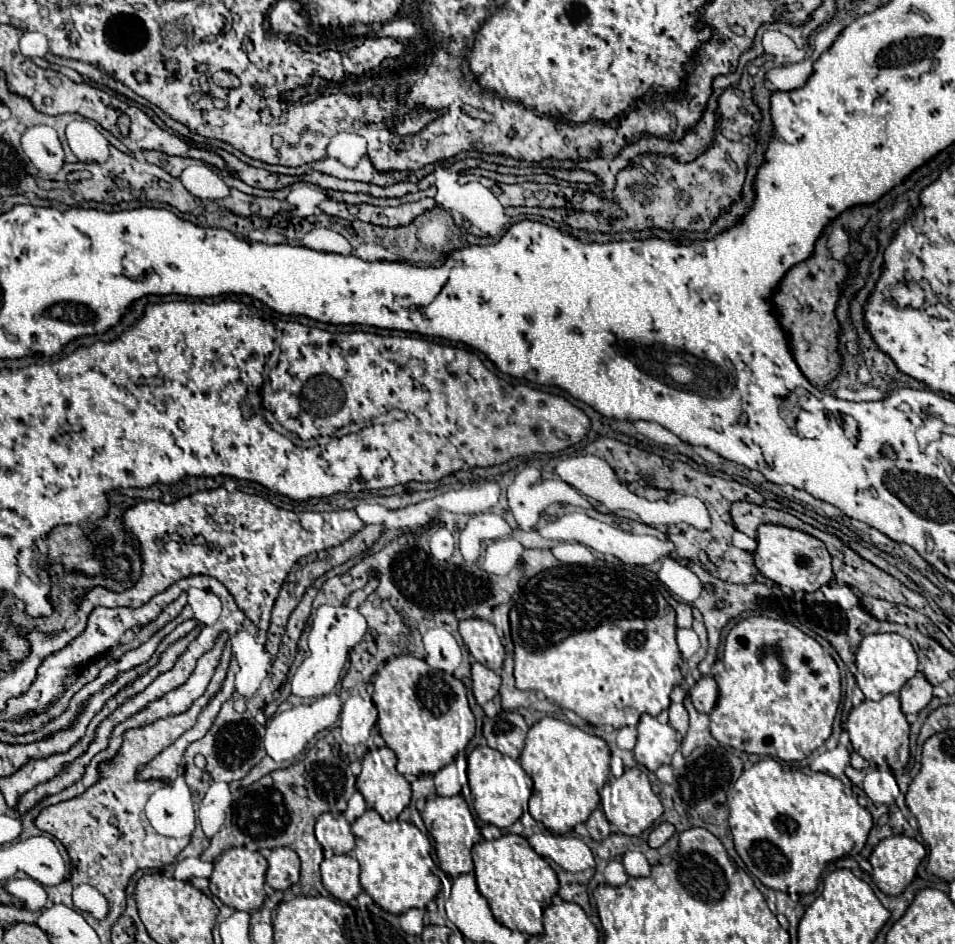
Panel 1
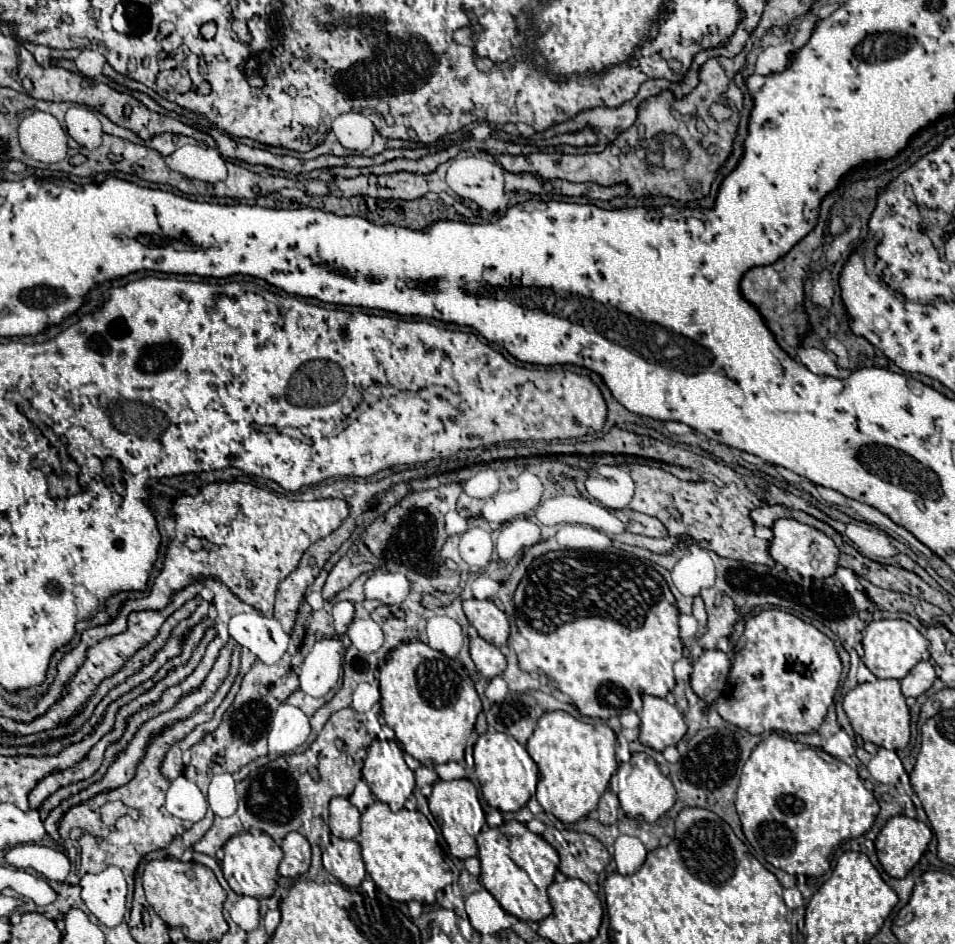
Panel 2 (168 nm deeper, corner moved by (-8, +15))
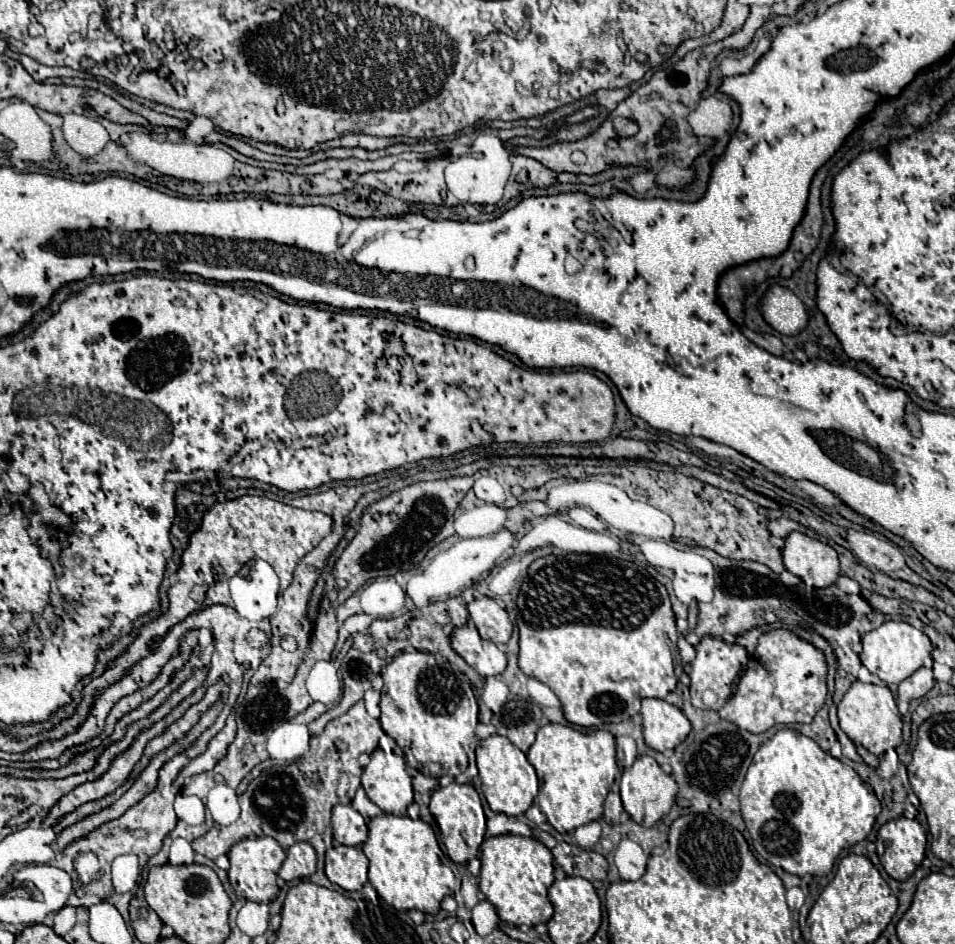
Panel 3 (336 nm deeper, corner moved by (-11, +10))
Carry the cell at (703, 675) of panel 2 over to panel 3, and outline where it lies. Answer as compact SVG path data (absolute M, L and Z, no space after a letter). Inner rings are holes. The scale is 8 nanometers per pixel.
M702 638L702 642L696 646L696 658L690 662L690 696L692 696L692 706L694 708L712 708L712 710L720 710L724 706L724 702L730 698L732 688L736 684L736 680L740 678L744 666L746 666L748 654L746 648L738 646L738 644L726 644L720 638ZM706 690L712 690L716 694L716 704L708 706L704 704L702 696Z

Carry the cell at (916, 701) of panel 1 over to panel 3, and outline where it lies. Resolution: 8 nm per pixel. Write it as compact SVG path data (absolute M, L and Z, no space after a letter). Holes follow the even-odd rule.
M920 668L916 670L910 678L906 678L904 682L900 682L900 690L898 690L898 700L914 700L914 698L922 698L926 696L932 686L934 686L934 676L930 668Z

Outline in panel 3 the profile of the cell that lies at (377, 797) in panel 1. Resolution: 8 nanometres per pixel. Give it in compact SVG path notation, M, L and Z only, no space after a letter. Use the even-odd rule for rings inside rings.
M382 748L370 754L368 768L362 774L362 788L376 806L396 816L406 816L406 808L414 800L406 760L398 754L386 754Z

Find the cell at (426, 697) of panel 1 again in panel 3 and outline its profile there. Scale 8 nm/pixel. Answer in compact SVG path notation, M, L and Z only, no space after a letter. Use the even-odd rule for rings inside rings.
M400 652L396 654L382 672L384 688L380 700L380 724L382 730L396 740L396 744L404 750L406 762L416 768L424 770L430 764L440 766L440 774L458 776L468 768L466 744L474 740L474 730L478 724L478 702L472 692L470 680L462 672L454 672L446 662L438 662L430 652Z

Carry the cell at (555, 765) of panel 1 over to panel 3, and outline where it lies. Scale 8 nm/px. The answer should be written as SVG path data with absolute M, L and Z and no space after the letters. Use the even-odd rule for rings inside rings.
M550 722L540 726L536 742L530 746L526 756L540 780L538 806L542 810L532 805L525 813L530 821L538 825L548 818L558 832L572 832L582 824L602 818L604 798L618 772L616 742L608 730L576 730Z

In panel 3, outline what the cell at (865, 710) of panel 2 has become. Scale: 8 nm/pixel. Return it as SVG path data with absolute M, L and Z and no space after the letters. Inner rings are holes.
M854 682L838 704L840 728L850 736L854 744L862 744L876 756L882 756L892 748L898 748L902 742L902 714L896 706L896 696L888 686L874 686Z

